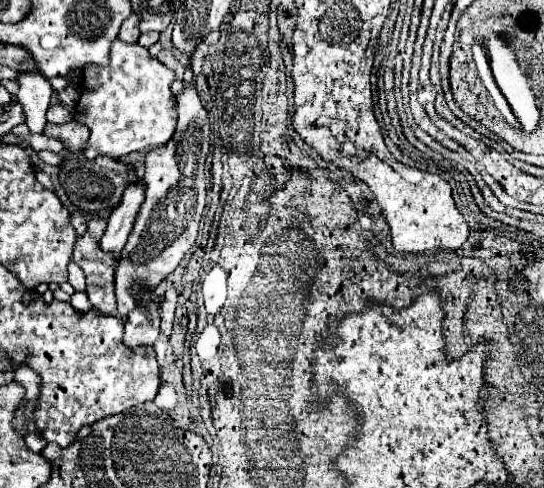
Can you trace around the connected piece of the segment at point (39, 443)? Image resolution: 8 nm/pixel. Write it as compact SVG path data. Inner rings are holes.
M29 433L29 435L25 435L25 441L27 441L27 447L31 447L31 451L37 451L37 453L41 453L47 445L47 441L43 439L41 433Z

